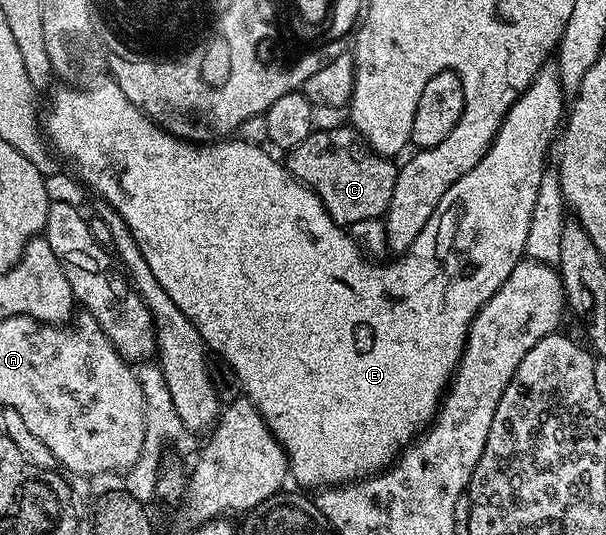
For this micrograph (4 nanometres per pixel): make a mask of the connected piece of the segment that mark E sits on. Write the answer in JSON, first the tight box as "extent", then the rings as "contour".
{"extent":[44,62,564,490],"contour":[[[547,62],[543,64],[541,70],[534,76],[534,81],[530,83],[529,88],[518,97],[515,104],[510,107],[505,120],[502,121],[500,130],[496,134],[494,141],[490,144],[490,149],[483,154],[478,164],[472,166],[472,170],[468,170],[468,174],[464,174],[464,178],[459,180],[451,186],[448,194],[444,194],[444,198],[440,198],[440,206],[436,206],[436,210],[432,210],[432,218],[428,218],[428,222],[424,226],[424,230],[420,230],[420,234],[416,234],[416,242],[412,242],[412,246],[406,252],[401,253],[391,264],[378,264],[382,262],[375,262],[373,259],[367,258],[362,249],[354,243],[349,231],[343,225],[337,224],[334,219],[328,214],[328,210],[320,202],[320,198],[315,194],[311,188],[307,188],[305,184],[300,183],[289,168],[281,159],[273,160],[265,151],[267,150],[263,145],[250,144],[244,139],[235,138],[235,140],[222,140],[219,144],[189,144],[186,140],[177,140],[170,131],[167,130],[161,123],[155,122],[149,116],[143,114],[139,108],[132,106],[132,102],[128,102],[128,98],[124,98],[124,90],[120,90],[120,86],[116,86],[116,82],[109,78],[103,78],[99,84],[94,84],[91,88],[82,88],[86,86],[58,86],[53,89],[54,97],[50,100],[50,109],[45,109],[44,112],[44,136],[48,141],[49,147],[53,149],[59,157],[67,156],[68,159],[74,163],[74,168],[78,171],[78,176],[87,184],[88,187],[94,188],[94,192],[105,203],[110,204],[116,209],[124,218],[124,222],[128,224],[128,230],[132,230],[132,238],[136,238],[136,246],[140,246],[140,250],[144,254],[144,262],[148,262],[148,266],[152,270],[152,274],[156,274],[156,282],[160,282],[160,286],[164,286],[164,290],[168,290],[168,298],[172,298],[172,302],[176,302],[176,306],[180,306],[180,310],[185,316],[191,320],[196,326],[196,330],[202,335],[202,341],[205,342],[207,349],[219,352],[228,363],[234,367],[234,372],[238,375],[238,380],[242,383],[245,399],[254,403],[256,410],[260,410],[260,414],[264,418],[264,422],[268,426],[268,430],[278,440],[279,446],[286,451],[286,462],[288,465],[289,475],[292,480],[295,480],[303,489],[314,488],[313,490],[321,490],[327,486],[336,484],[349,484],[351,480],[361,480],[371,474],[377,474],[390,467],[394,463],[396,457],[401,453],[402,449],[407,447],[433,421],[434,417],[438,415],[438,409],[442,402],[442,397],[445,396],[447,388],[450,386],[451,379],[454,375],[455,368],[458,367],[458,359],[462,356],[462,349],[466,347],[466,335],[470,332],[470,323],[474,320],[475,314],[487,304],[492,298],[492,294],[496,294],[500,290],[500,286],[504,286],[504,282],[508,278],[508,274],[512,274],[514,266],[524,259],[526,250],[526,243],[528,242],[528,226],[532,218],[532,206],[536,206],[536,198],[540,190],[540,182],[542,181],[543,172],[547,171],[548,164],[546,164],[546,151],[550,148],[550,139],[555,139],[556,133],[560,128],[560,121],[564,116],[564,104],[562,108],[562,96],[564,97],[564,89],[562,87],[562,80],[558,76],[558,65],[554,62]]]}

